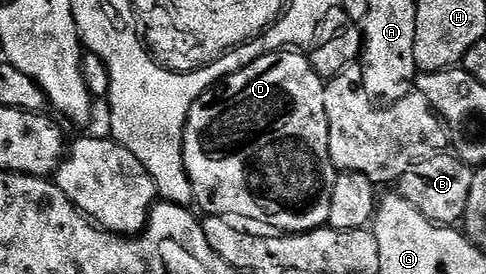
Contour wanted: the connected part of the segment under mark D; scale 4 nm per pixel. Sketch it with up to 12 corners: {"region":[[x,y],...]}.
{"region":[[275,50],[192,104],[206,216],[328,223],[326,82]]}

